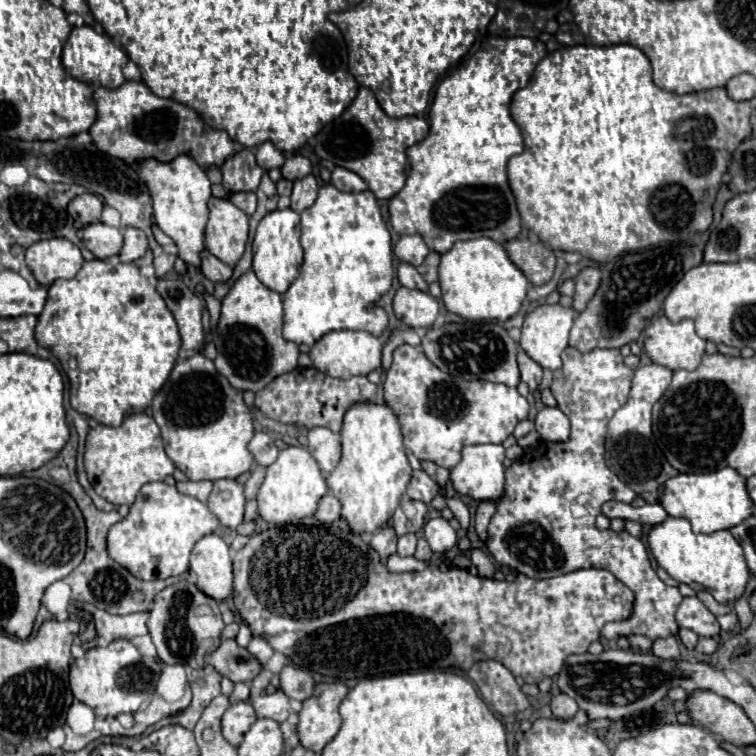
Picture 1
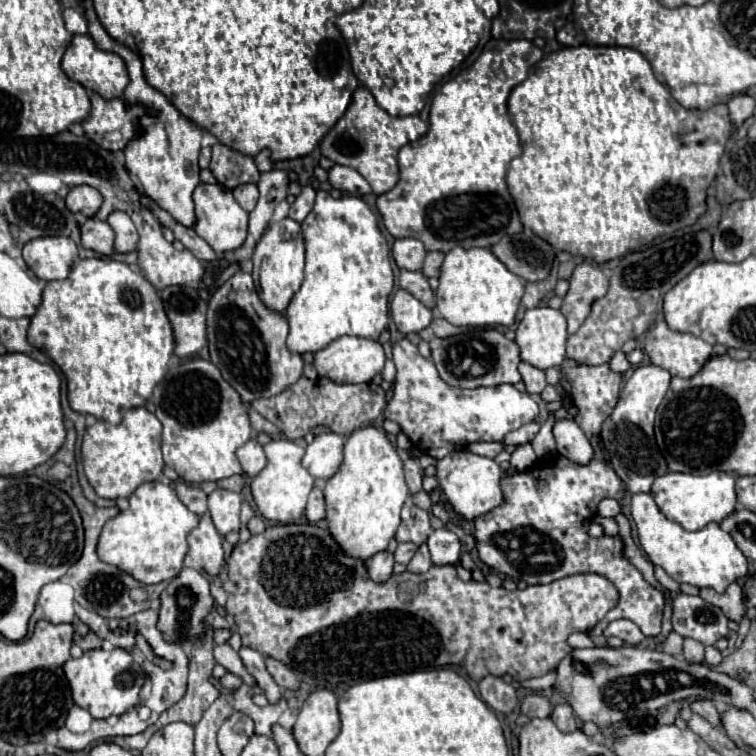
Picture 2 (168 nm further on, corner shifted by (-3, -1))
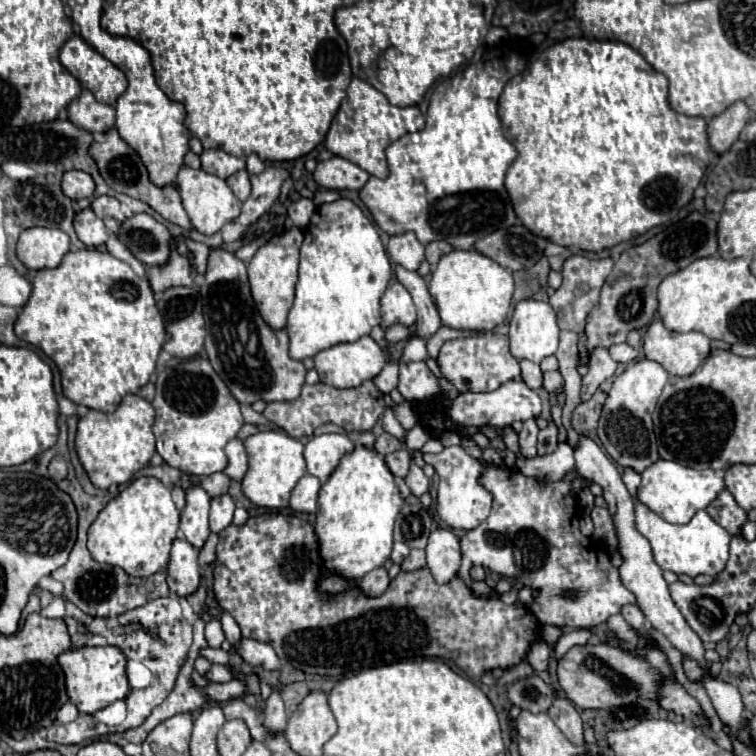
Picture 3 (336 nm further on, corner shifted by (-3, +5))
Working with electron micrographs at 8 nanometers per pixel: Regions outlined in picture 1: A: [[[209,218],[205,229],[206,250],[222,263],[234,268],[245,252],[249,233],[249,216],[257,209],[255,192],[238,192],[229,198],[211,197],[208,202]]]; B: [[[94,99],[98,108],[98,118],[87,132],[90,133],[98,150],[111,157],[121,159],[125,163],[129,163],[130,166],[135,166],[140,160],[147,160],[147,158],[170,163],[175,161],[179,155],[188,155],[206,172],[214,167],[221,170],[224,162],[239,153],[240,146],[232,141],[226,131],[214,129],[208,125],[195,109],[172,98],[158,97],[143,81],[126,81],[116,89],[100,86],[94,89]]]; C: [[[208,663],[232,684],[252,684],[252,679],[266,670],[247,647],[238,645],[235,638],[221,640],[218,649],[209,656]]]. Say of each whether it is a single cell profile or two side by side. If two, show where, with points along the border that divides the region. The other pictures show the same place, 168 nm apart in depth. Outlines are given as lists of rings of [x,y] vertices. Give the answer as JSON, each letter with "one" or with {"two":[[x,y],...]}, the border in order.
{"A":{"two":[[229,198],[233,204],[248,216]]},"B":"one","C":"one"}

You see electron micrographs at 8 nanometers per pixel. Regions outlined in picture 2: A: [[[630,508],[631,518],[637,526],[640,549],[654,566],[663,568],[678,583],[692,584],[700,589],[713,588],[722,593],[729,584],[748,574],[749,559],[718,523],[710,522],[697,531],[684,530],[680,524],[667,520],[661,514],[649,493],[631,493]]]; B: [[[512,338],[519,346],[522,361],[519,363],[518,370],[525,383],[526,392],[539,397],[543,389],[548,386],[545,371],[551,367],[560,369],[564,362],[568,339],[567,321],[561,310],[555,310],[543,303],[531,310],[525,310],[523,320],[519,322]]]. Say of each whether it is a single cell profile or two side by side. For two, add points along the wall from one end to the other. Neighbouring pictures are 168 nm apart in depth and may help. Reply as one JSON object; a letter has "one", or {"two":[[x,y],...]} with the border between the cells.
{"A":"one","B":{"two":[[521,361],[526,361],[544,371]]}}

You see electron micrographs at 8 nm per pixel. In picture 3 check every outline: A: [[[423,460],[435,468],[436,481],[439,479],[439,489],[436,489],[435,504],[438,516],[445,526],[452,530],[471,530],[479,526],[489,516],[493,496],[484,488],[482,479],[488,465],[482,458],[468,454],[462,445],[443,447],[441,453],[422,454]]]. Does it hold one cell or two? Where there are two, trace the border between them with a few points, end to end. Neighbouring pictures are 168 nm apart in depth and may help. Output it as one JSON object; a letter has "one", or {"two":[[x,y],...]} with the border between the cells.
{"A":"one"}

